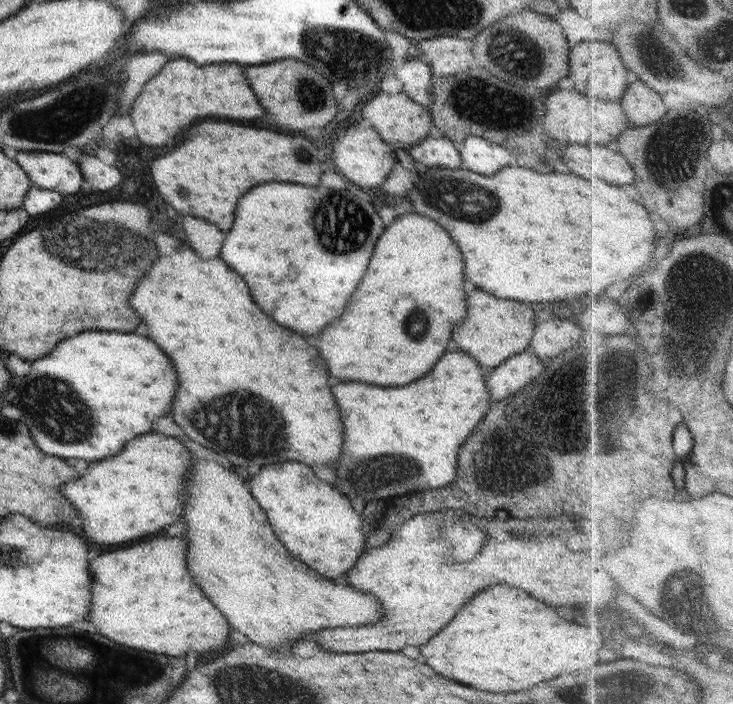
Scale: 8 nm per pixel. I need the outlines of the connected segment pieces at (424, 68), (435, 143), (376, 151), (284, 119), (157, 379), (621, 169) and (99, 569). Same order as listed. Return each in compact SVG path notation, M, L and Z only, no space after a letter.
M418 57L403 63L395 68L396 78L403 84L403 92L422 106L432 103L433 74L430 66L422 62Z
M426 137L412 145L410 156L427 167L465 168L464 162L454 144L446 138Z
M350 126L342 138L334 140L332 146L332 160L338 166L340 174L344 174L350 182L354 182L360 188L377 189L386 176L392 171L394 163L398 162L394 156L393 147L388 146L381 136L378 136L373 128L362 128L362 126Z
M289 58L264 66L248 66L244 74L266 112L272 114L280 126L286 126L292 132L304 132L316 126L322 128L336 116L338 106L332 94L332 84L302 61Z
M82 332L74 334L50 352L34 362L30 374L22 378L12 378L8 394L16 400L18 382L18 408L26 414L26 424L36 446L44 454L58 458L82 458L82 460L104 460L120 454L126 440L146 434L152 430L152 420L166 416L176 392L176 374L172 362L164 352L148 338L138 334L122 332Z
M568 144L562 160L568 170L580 178L604 178L618 186L636 184L636 170L628 158L606 146Z
M156 538L130 548L120 548L120 550L102 554L92 560L92 566L88 564L92 572L92 586L90 586L92 606L90 606L88 618L96 626L98 634L130 648L166 654L166 656L184 656L190 650L196 650L200 654L212 652L212 650L225 651L230 646L231 641L228 640L230 628L226 618L192 582L186 570L184 542L186 542L184 538Z

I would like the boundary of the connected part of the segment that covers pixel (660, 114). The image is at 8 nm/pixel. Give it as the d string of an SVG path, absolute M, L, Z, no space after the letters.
M642 80L636 84L632 82L630 92L622 100L632 122L640 126L660 122L668 114L668 106L662 94Z

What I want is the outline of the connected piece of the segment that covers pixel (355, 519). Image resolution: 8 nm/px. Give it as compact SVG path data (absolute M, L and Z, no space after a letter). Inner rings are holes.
M284 462L264 466L250 482L250 492L262 510L266 512L276 536L284 548L300 562L316 570L327 579L340 580L346 574L366 546L364 526L360 516L352 510L348 498L340 494L334 486L316 478L307 464ZM270 502L270 504L268 504ZM330 540L330 542L328 542ZM338 548L338 550L326 550Z

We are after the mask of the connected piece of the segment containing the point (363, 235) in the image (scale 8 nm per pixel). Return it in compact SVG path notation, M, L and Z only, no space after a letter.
M286 182L262 184L238 200L236 222L222 244L220 256L246 280L252 300L278 324L300 334L318 334L342 314L350 294L368 268L376 240L384 230L384 222L372 210L372 202L348 190L330 190L324 186L310 188Z

